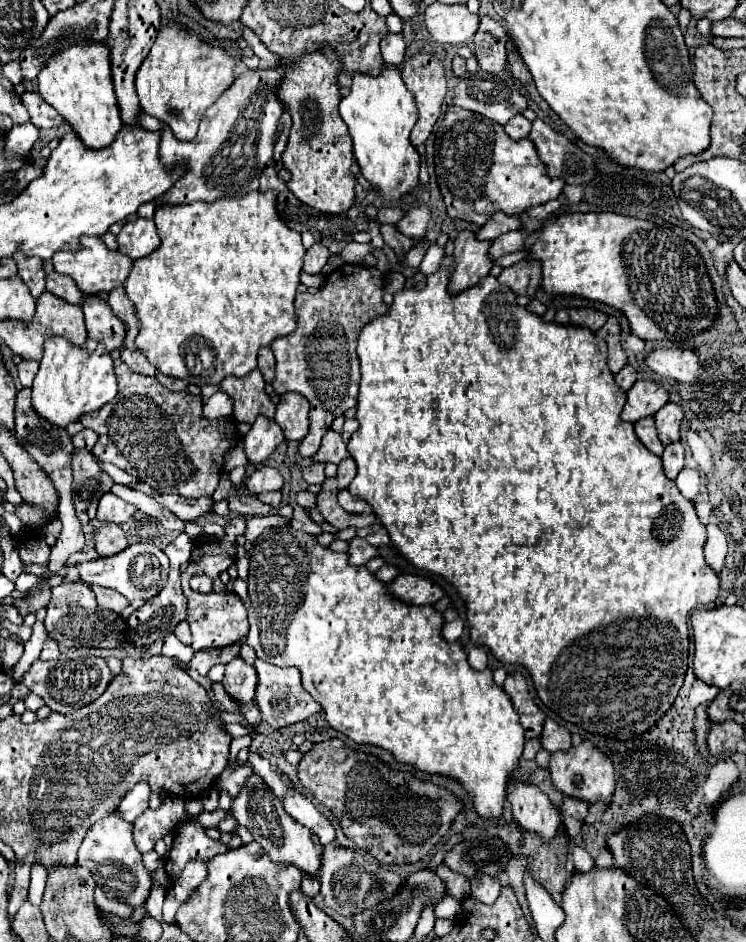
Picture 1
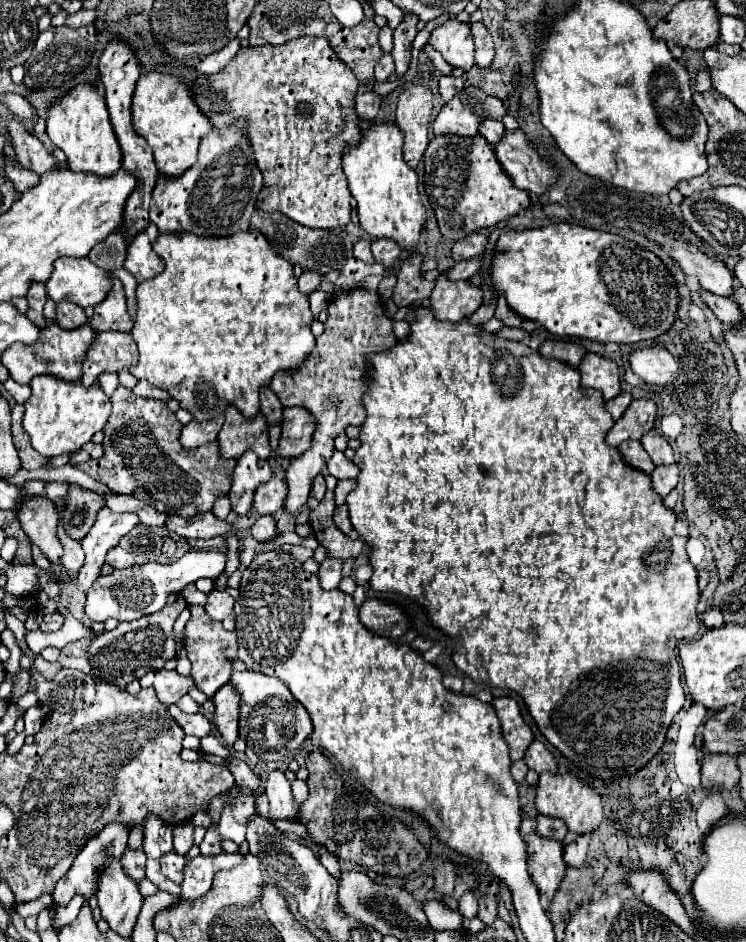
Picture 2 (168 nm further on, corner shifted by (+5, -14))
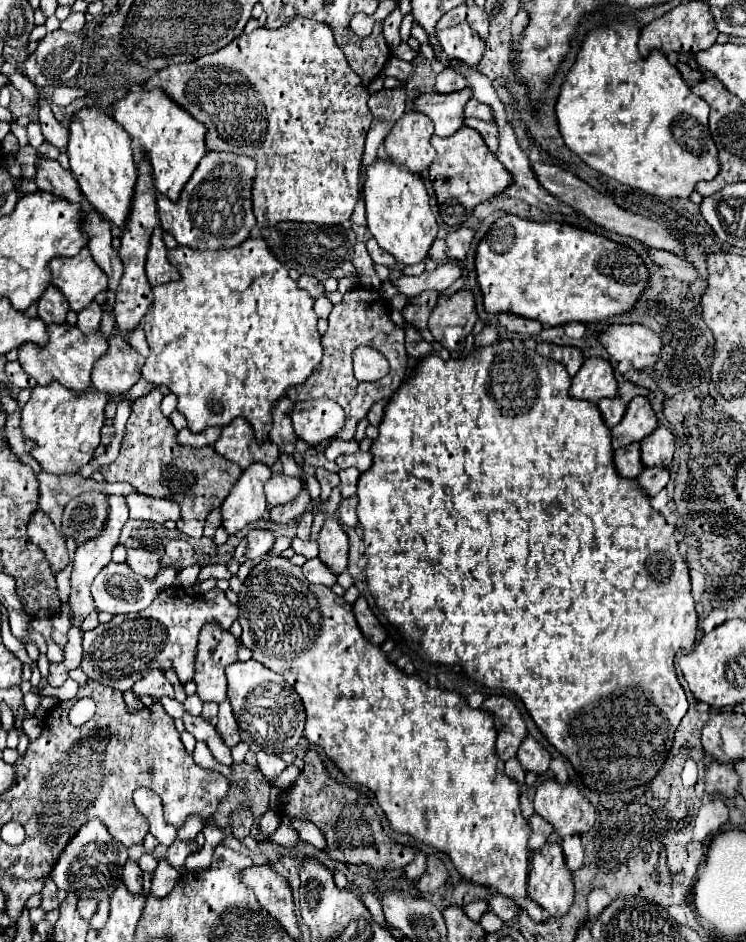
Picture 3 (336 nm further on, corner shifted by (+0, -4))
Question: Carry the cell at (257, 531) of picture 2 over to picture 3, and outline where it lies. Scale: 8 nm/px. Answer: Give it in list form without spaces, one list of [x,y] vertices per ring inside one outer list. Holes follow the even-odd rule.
[[[249,529],[247,537],[249,537],[247,557],[253,559],[253,561],[259,561],[259,557],[263,553],[267,553],[275,543],[275,535],[269,529]]]

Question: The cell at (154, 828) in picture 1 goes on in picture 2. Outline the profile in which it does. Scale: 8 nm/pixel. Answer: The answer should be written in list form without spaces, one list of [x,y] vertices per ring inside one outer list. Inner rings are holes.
[[[126,849],[126,853],[122,855],[120,859],[122,867],[124,867],[124,873],[134,879],[134,881],[142,881],[144,879],[144,863],[146,863],[146,855],[144,851],[132,851],[132,849]]]

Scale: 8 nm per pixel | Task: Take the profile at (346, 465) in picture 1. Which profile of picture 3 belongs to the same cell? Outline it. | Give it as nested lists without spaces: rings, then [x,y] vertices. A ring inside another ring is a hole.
[[[343,469],[339,471],[341,477],[341,493],[343,497],[353,497],[357,491],[357,479],[359,479],[359,471],[357,469]]]

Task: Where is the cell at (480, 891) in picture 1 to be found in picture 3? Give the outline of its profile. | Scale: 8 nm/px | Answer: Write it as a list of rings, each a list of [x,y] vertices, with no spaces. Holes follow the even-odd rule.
[[[495,893],[491,899],[489,899],[489,911],[495,913],[499,919],[503,921],[509,921],[517,915],[517,905],[511,897],[505,897],[501,893]]]

